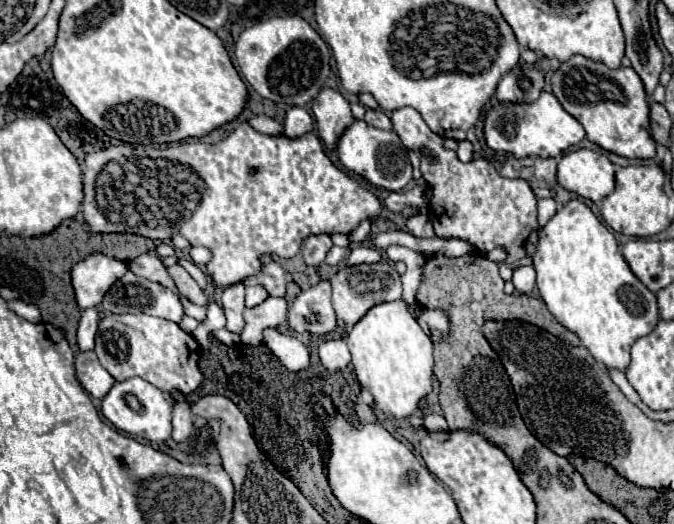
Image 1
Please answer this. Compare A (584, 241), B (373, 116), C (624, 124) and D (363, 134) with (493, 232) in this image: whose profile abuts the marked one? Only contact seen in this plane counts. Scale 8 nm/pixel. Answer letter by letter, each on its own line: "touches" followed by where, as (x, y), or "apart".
A: touches (536, 246)
B: touches (391, 120)
C: apart
D: touches (400, 139)

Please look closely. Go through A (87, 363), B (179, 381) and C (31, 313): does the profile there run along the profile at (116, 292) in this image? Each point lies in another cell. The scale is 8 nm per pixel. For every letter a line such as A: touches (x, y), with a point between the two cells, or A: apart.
A: apart
B: touches (142, 313)
C: apart

